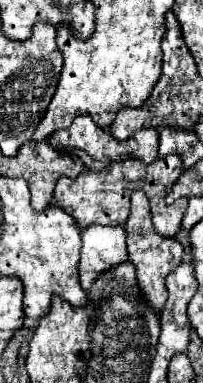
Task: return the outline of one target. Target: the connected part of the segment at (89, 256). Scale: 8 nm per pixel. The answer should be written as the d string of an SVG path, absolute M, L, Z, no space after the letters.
M88 226L82 230L80 284L86 292L102 272L126 260L126 232L122 226Z

